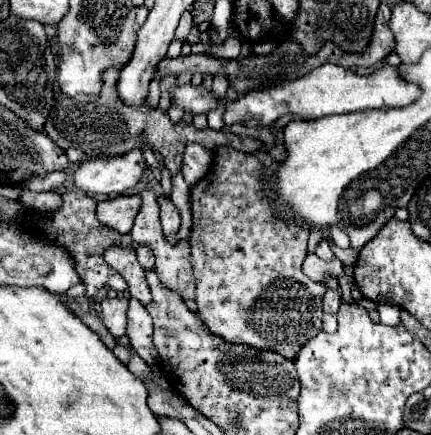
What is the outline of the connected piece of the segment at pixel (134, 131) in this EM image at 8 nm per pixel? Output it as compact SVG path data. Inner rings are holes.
M110 68L102 76L102 90L96 96L74 96L68 98L62 92L56 92L54 108L46 116L44 132L62 148L68 150L70 146L76 146L86 152L88 158L106 158L106 156L120 156L130 152L132 148L144 148L158 150L166 162L166 168L172 176L180 172L182 166L182 154L188 144L202 144L204 148L218 148L218 146L232 146L236 150L242 150L246 154L254 154L262 148L262 140L246 138L246 136L226 136L226 132L216 132L212 128L196 130L192 124L172 124L168 114L160 108L150 108L148 104L140 108L128 108L120 100L116 92L116 84L120 78L122 68ZM86 102L96 102L98 106L82 106Z

